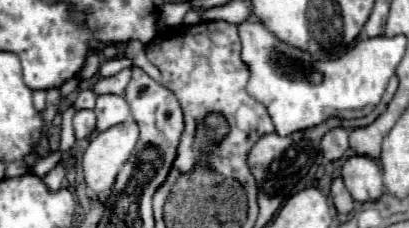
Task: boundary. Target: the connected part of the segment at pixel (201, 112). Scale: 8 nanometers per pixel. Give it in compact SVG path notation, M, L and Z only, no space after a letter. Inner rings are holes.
M201 22L195 26L165 28L147 44L147 58L153 66L159 68L161 84L177 96L183 108L185 128L177 146L177 158L171 168L177 174L185 174L195 168L195 158L199 158L199 154L195 154L193 150L193 134L197 122L201 122L209 112L219 112L227 118L231 132L219 144L217 152L209 156L209 166L211 170L221 172L223 176L239 180L247 190L251 210L255 210L257 186L247 166L247 154L261 136L273 134L275 126L267 110L257 100L253 100L245 90L249 80L249 70L241 62L239 52L241 52L241 44L239 44L237 26L229 22Z

